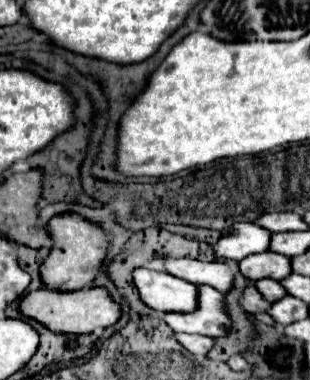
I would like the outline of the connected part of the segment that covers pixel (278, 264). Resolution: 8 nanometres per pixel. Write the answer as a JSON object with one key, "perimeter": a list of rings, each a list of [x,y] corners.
{"perimeter":[[[260,252],[260,254],[250,254],[240,262],[240,272],[250,278],[250,280],[260,280],[260,278],[274,278],[282,280],[292,274],[292,260],[284,254],[278,252]]]}

